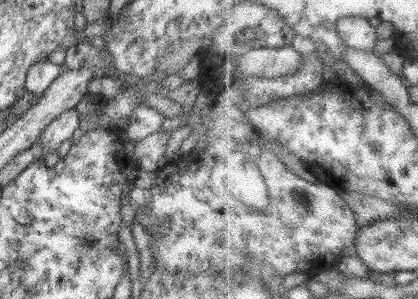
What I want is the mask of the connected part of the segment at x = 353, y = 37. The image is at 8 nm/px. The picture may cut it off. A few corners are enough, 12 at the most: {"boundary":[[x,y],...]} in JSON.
{"boundary":[[346,16],[339,32],[349,47],[376,53],[377,22]]}

